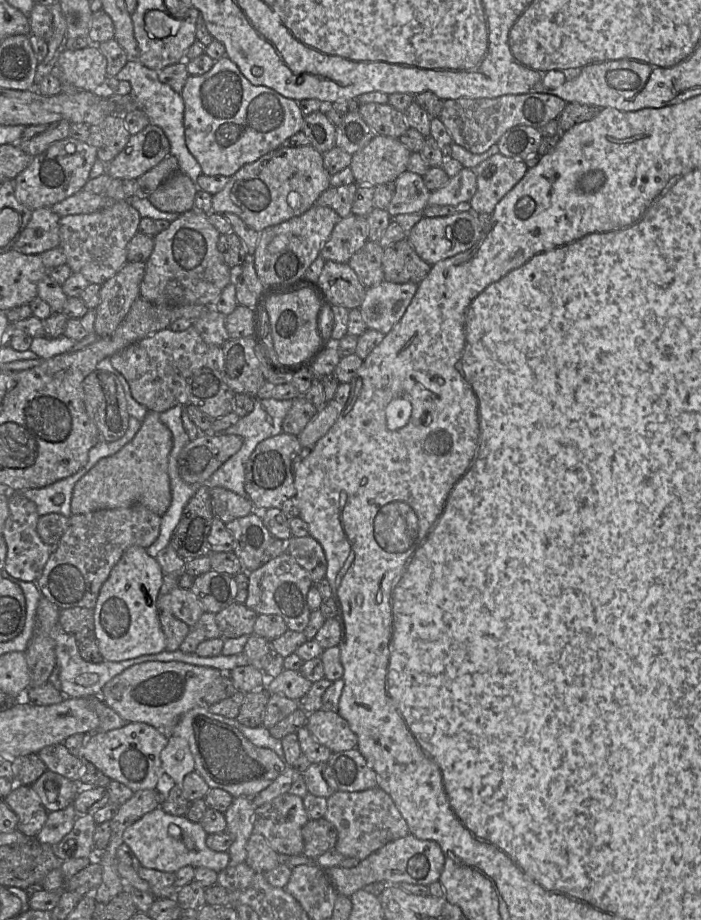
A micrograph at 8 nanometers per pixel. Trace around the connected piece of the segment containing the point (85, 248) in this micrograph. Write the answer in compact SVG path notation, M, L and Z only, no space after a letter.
M130 201L111 202L106 208L89 214L60 217L60 247L66 256L66 264L92 284L103 284L127 262L126 247L138 232L141 216Z

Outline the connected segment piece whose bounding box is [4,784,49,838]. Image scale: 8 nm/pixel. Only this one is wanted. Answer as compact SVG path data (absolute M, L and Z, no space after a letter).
M16 784L4 800L18 817L17 829L27 837L36 838L49 812L31 786Z

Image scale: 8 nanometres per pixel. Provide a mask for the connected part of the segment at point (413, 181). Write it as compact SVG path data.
M406 170L397 177L394 183L394 195L386 208L391 216L422 212L428 206L431 192L421 175Z

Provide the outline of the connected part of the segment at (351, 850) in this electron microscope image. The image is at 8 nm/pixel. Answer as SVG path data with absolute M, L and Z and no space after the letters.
M378 786L360 792L337 791L327 798L324 818L337 829L335 850L343 856L363 860L387 843L410 834L408 825L391 797Z

